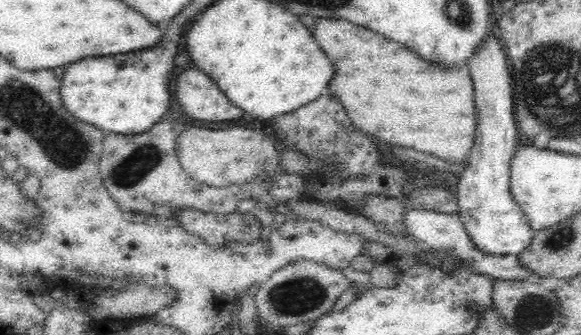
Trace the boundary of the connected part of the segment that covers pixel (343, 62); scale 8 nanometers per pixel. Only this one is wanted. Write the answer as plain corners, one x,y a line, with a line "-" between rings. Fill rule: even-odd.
316,18
314,26
311,32
315,34
319,46
325,50
325,55
333,61
335,69
335,76
329,80
329,92
343,103
353,127
373,135
384,147
399,145
414,148
442,158
453,166
468,162
467,156
475,140
477,119
473,82
467,63
453,65
453,68
431,64
395,40
389,40
345,19

